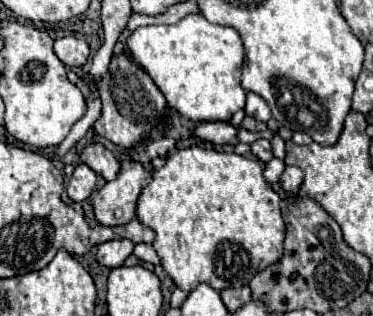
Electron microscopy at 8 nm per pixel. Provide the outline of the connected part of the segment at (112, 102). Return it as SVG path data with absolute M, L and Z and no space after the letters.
M127 53L111 57L107 75L103 75L95 83L95 87L101 99L101 117L95 121L93 129L101 137L121 147L131 147L135 141L149 135L157 127L161 111L167 107L167 101L159 87Z

